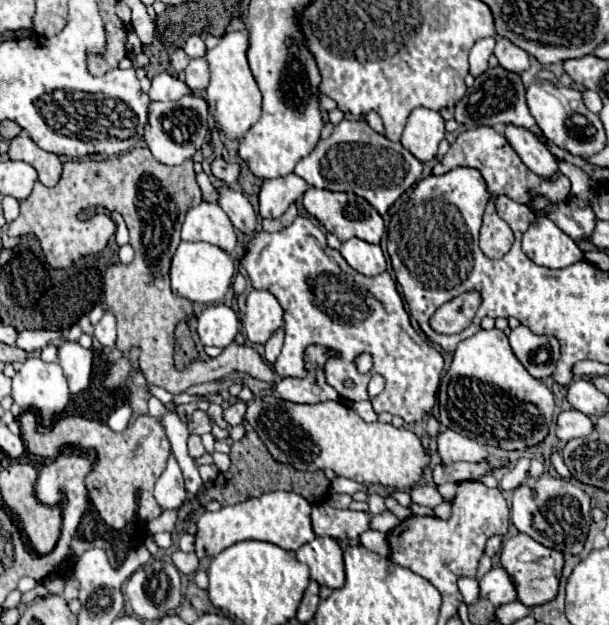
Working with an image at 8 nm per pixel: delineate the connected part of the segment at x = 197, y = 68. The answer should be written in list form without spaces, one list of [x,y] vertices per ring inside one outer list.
[[[193,58],[189,62],[189,66],[185,68],[185,76],[187,76],[187,86],[193,92],[203,92],[209,84],[209,64],[205,58]]]

